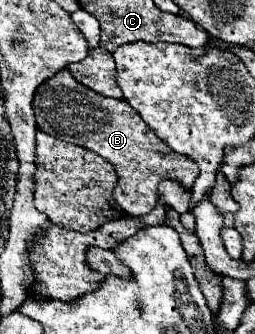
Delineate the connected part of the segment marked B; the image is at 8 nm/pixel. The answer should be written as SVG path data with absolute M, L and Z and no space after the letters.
M67 68L43 82L33 100L37 126L41 132L61 138L69 144L93 150L119 172L115 200L129 216L143 216L157 204L157 186L161 180L175 180L191 190L199 174L197 164L165 146L161 138L143 122L143 118L125 100L101 96L79 84Z

